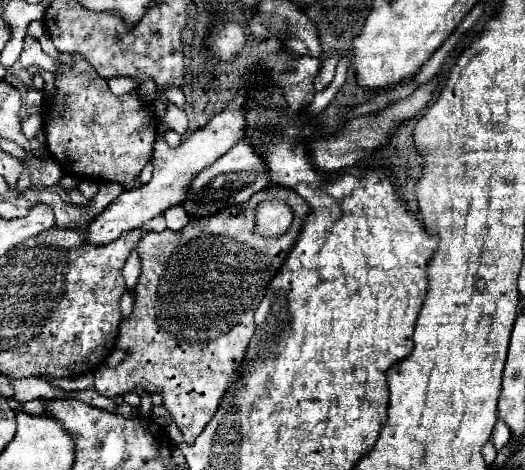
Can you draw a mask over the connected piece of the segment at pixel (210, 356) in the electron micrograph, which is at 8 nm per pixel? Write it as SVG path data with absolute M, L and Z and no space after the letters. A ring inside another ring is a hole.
M275 188L273 192L277 192L277 196L281 196L283 202L293 210L293 224L283 236L277 236L273 240L261 236L255 230L257 202L229 206L213 216L191 220L181 232L149 232L141 238L137 246L141 258L141 276L135 288L135 304L131 316L121 320L115 344L117 348L125 350L125 358L115 368L103 365L94 372L95 390L108 398L113 399L119 394L135 390L137 386L145 388L151 394L161 392L163 406L179 426L185 444L189 446L193 446L195 438L213 418L229 380L241 364L249 338L255 330L253 314L257 310L257 304L261 302L267 284L279 270L295 238L299 236L305 216L309 214L307 202L299 194L293 194L293 190Z

